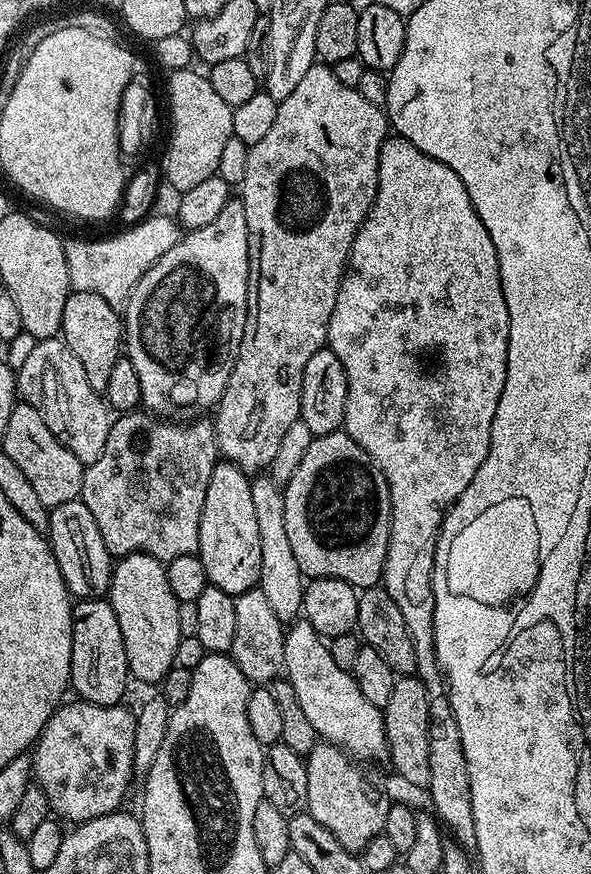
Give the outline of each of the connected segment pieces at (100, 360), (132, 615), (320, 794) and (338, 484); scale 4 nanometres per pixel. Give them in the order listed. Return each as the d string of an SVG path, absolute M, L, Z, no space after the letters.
M69 291L66 298L66 310L62 310L62 326L60 336L64 345L82 362L82 370L86 370L86 378L94 390L104 393L106 381L110 379L110 370L114 362L122 355L124 344L124 325L117 305L106 302L106 298L89 292Z
M131 552L129 556L119 557L112 569L112 584L106 599L114 614L118 614L131 679L159 685L176 663L181 637L178 630L180 601L174 598L174 590L170 590L165 565L145 552Z
M318 742L314 750L309 752L304 765L306 766L306 794L308 795L308 807L306 811L317 822L322 822L338 842L350 852L357 854L363 852L364 847L370 842L370 838L381 835L386 826L386 814L388 813L389 797L386 798L372 785L370 777L364 773L365 765L357 762L347 752L327 742Z
M341 430L312 439L310 450L306 450L298 470L294 470L294 474L290 477L288 483L283 485L282 491L284 493L284 509L286 510L286 535L290 538L290 547L294 550L294 558L298 558L298 566L305 577L325 576L326 578L338 578L357 590L375 588L381 583L384 574L384 563L386 562L386 550L390 542L390 522L392 521L390 490L383 472L377 469L376 465L372 463L372 459L366 454L366 450L362 450L362 446L358 446L358 442L354 442L354 438L350 438L347 432Z

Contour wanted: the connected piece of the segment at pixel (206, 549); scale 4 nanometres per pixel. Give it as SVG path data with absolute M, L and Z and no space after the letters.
M217 463L206 486L206 502L198 530L202 566L206 566L209 585L241 596L257 587L262 574L262 541L258 538L258 518L254 518L252 480L237 464Z

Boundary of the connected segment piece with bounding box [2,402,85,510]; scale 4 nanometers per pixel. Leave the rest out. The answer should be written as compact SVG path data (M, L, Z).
M18 402L10 414L10 422L6 422L6 434L2 437L2 451L26 474L30 486L38 493L42 506L48 509L62 506L62 502L77 499L82 490L85 465L42 422L42 414L34 410L34 406Z

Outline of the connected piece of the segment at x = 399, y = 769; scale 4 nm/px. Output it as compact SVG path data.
M400 676L394 682L390 702L382 709L384 713L384 733L388 739L387 759L392 760L392 768L408 784L420 790L427 789L430 782L430 738L428 719L430 718L430 697L420 677Z

